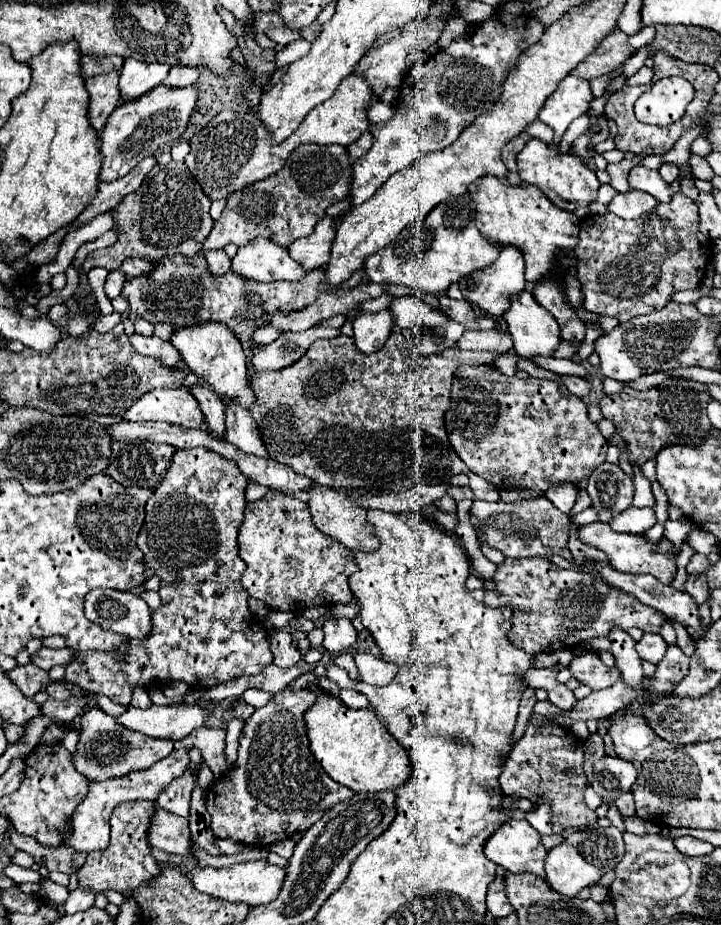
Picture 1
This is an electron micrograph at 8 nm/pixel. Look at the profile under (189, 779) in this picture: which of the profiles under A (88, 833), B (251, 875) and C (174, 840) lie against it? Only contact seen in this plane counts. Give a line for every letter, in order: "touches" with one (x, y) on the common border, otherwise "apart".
A: touches (170, 782)
B: apart
C: touches (171, 811)

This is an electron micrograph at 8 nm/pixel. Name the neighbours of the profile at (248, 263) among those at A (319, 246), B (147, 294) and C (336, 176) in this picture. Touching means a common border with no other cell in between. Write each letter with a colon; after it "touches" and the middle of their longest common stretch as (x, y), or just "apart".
A: touches (295, 260)
B: touches (268, 281)
C: touches (264, 238)

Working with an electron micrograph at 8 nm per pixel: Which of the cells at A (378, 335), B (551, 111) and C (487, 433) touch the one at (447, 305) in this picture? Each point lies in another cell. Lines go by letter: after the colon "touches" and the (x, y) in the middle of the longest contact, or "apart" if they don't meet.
A: apart
B: apart
C: apart

